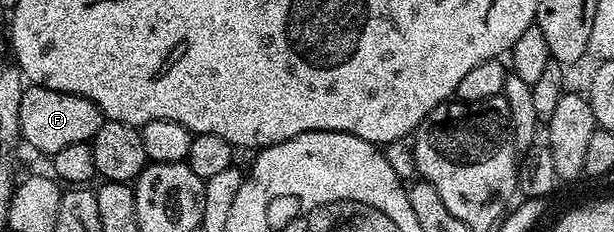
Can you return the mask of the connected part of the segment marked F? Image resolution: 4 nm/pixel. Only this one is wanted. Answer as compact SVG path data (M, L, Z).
M27 85L20 100L20 128L18 133L21 141L26 142L34 150L46 156L60 152L60 148L68 148L68 144L90 142L102 127L104 115L102 109L92 100L84 96L76 96L68 92L56 92L52 88Z

